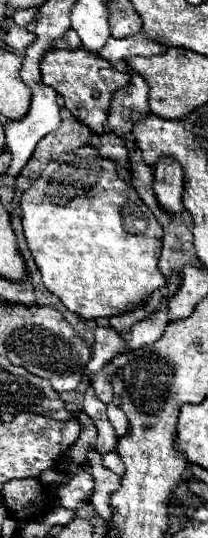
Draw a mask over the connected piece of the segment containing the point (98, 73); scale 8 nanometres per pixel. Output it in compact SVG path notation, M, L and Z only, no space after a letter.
M50 48L40 60L40 72L42 72L42 82L46 86L52 86L64 98L66 108L74 116L78 114L80 106L86 110L86 118L82 120L82 124L88 126L94 134L104 132L108 102L114 94L114 88L130 84L128 72L116 70L114 64L110 64L108 60L100 58L98 54L88 52L84 48L78 48L78 50L54 50L54 48Z

